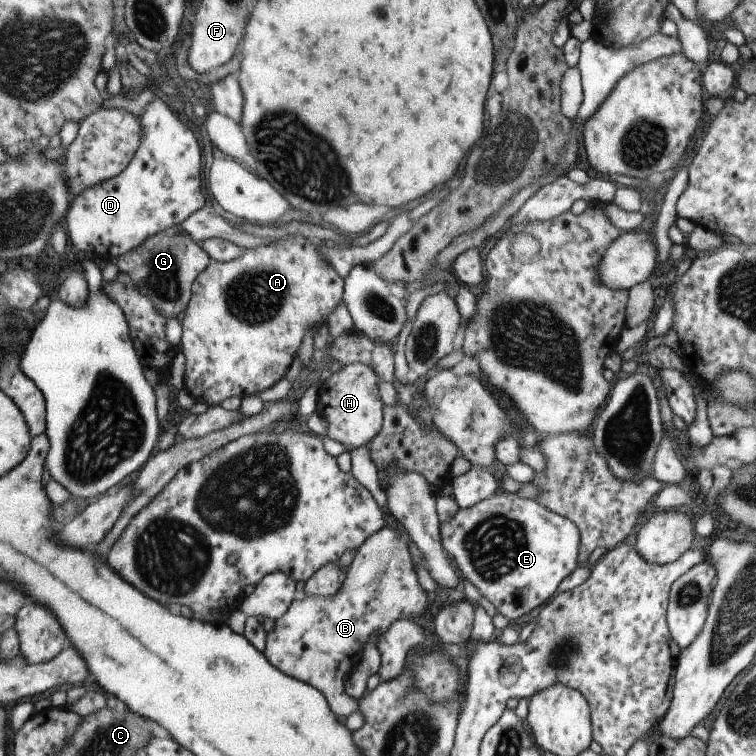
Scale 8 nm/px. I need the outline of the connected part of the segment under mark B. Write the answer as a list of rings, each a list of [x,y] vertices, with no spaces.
[[[384,524],[378,532],[369,536],[363,544],[356,549],[355,556],[353,556],[351,564],[349,564],[346,573],[343,574],[344,580],[338,592],[335,592],[333,595],[328,595],[327,597],[316,595],[305,595],[304,597],[300,595],[300,597],[295,597],[291,602],[291,605],[286,609],[286,612],[278,620],[274,621],[273,629],[269,631],[268,634],[266,632],[262,656],[276,670],[288,675],[290,678],[309,684],[314,690],[317,690],[323,696],[323,699],[326,701],[327,707],[331,710],[331,713],[337,717],[346,718],[358,708],[357,701],[345,694],[344,683],[350,675],[352,668],[360,662],[362,651],[365,644],[367,644],[367,640],[369,640],[371,636],[375,636],[376,639],[381,637],[397,620],[415,620],[415,618],[419,618],[419,616],[424,618],[424,615],[427,614],[429,595],[421,589],[419,582],[417,582],[417,576],[411,562],[413,558],[410,556],[409,550],[407,550],[407,544],[405,541],[408,536],[401,526],[400,528],[402,529],[402,532],[397,533],[395,530],[388,528]]]

